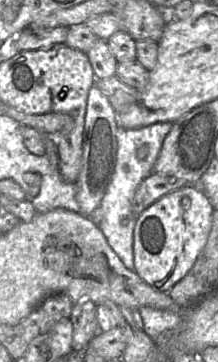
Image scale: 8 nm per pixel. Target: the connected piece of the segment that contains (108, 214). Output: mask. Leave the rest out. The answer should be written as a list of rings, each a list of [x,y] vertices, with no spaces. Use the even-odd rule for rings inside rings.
[[[158,122],[138,129],[128,130],[121,127],[118,128],[117,162],[111,182],[99,206],[104,213],[104,218],[99,225],[99,229],[103,232],[109,245],[124,266],[131,271],[135,269],[133,236],[135,224],[138,219],[133,211],[133,199],[140,183],[153,172],[163,141],[170,132],[172,125],[173,123],[170,122]],[[143,145],[148,147],[149,152],[145,159],[139,159],[137,151]]]

